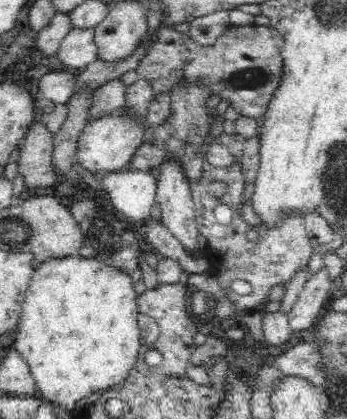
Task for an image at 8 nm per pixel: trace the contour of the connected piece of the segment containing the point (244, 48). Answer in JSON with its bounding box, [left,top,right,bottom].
[135,24,283,121]

